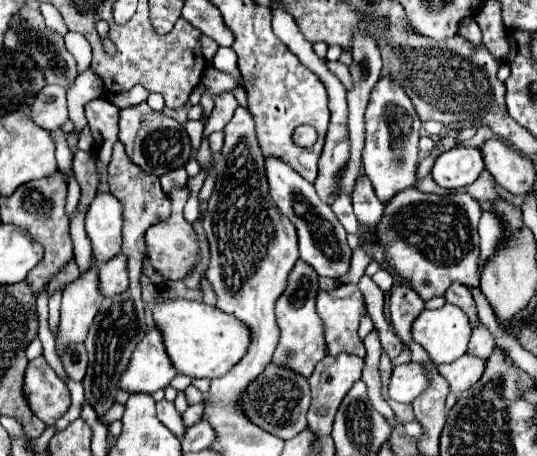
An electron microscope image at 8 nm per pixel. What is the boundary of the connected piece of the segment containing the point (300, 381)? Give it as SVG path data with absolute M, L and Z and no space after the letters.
M269 363L265 365L263 373L255 381L251 381L249 387L241 393L239 403L251 423L255 423L257 427L265 429L271 435L277 435L281 439L291 439L307 427L307 411L311 405L309 381L287 367Z

